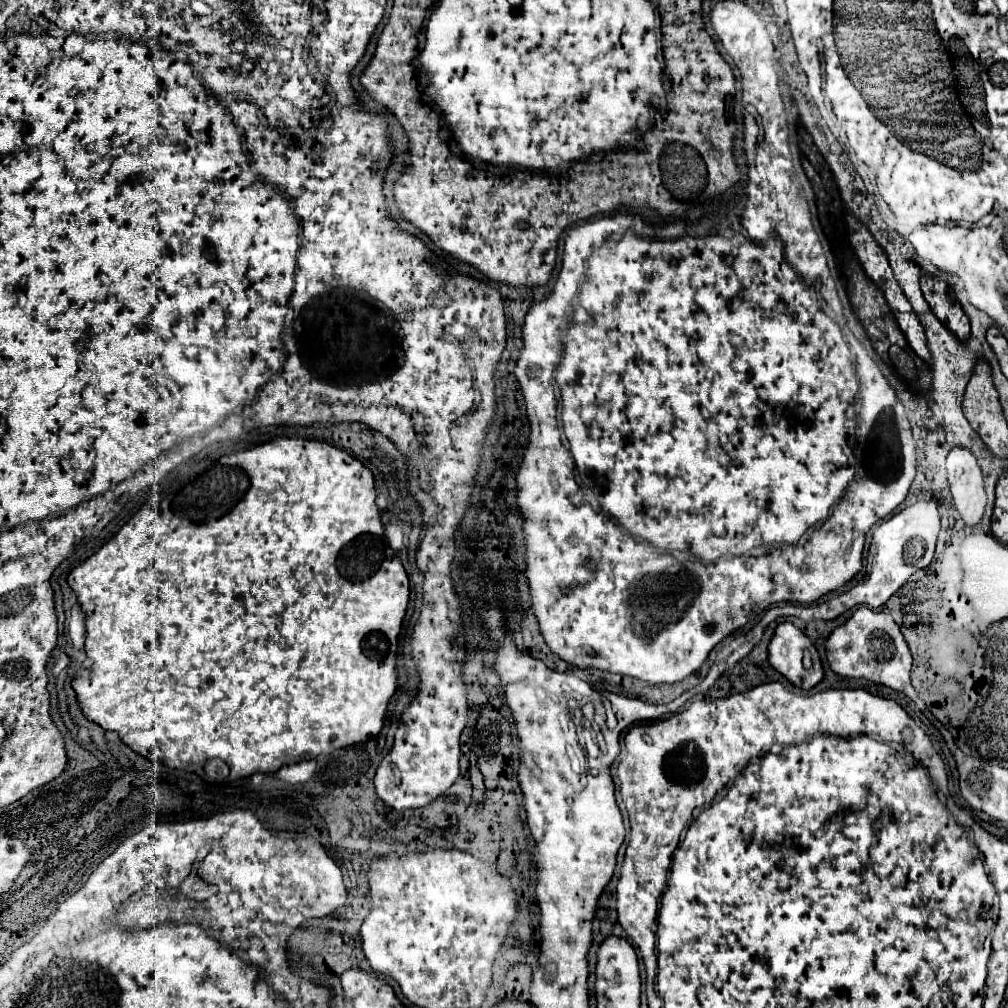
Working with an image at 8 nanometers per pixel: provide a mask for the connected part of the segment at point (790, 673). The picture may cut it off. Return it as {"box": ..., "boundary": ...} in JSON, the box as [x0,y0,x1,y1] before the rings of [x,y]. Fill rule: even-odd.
{"box":[769,622,823,690],"boundary":[[[791,622],[775,628],[775,636],[769,642],[769,664],[801,690],[811,690],[823,680],[821,660],[813,642]],[[805,650],[811,652],[811,668],[805,668],[801,662]]]}

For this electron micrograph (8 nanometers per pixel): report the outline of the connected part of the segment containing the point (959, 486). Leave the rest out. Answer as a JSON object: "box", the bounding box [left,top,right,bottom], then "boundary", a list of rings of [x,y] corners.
{"box":[947,446,987,524],"boundary":[[[955,446],[947,456],[947,472],[949,472],[949,488],[957,506],[957,512],[965,520],[965,524],[979,524],[987,496],[983,484],[983,472],[977,464],[975,454],[969,448]]]}

